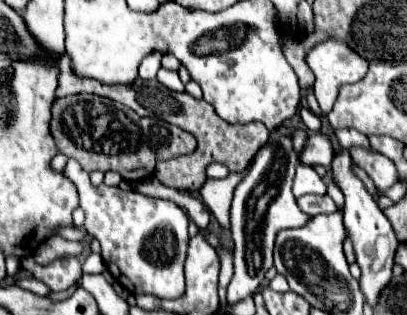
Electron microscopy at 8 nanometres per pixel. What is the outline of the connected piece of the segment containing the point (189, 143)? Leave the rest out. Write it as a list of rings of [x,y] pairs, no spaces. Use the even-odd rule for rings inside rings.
[[[67,95],[53,103],[51,135],[57,141],[57,149],[81,163],[87,173],[93,171],[117,171],[127,181],[139,181],[155,171],[157,161],[167,161],[179,155],[193,153],[197,141],[191,133],[169,125],[163,119],[139,117],[133,109],[119,105],[99,95]]]

